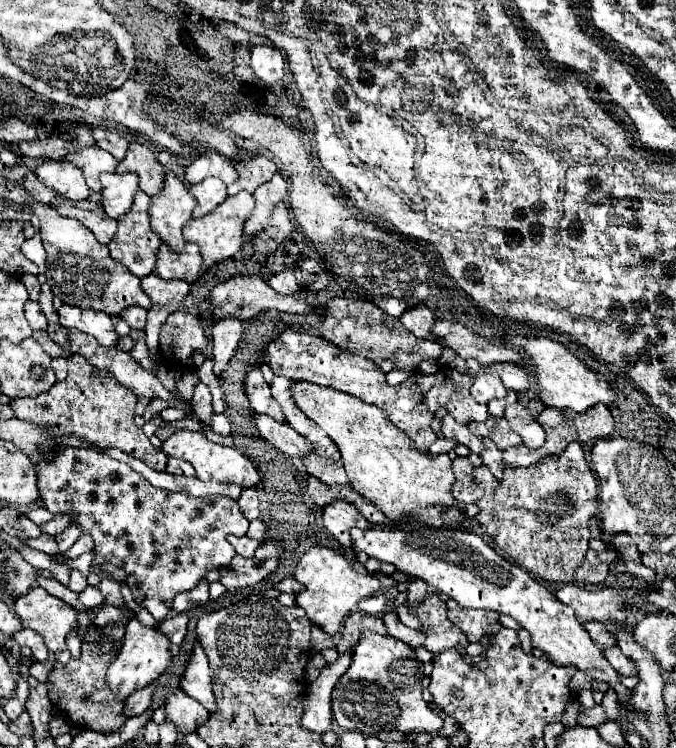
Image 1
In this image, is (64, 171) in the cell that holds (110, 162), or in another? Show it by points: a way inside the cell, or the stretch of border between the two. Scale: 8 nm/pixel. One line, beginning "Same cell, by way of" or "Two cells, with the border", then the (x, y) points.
Two cells, with the border (66, 159), (83, 171), (87, 186), (92, 190), (93, 195)

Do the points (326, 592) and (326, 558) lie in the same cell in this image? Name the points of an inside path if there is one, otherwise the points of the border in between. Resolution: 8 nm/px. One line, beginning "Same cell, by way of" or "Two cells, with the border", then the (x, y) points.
Same cell, by way of (334, 574)

